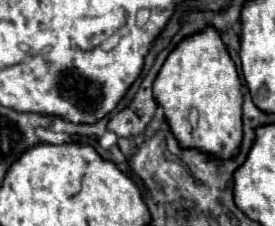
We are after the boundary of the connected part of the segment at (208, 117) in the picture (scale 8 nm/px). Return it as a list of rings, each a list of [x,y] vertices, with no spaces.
[[[207,28],[183,40],[165,60],[153,84],[153,94],[183,150],[195,148],[215,160],[227,160],[239,154],[243,140],[241,80],[217,30]]]

